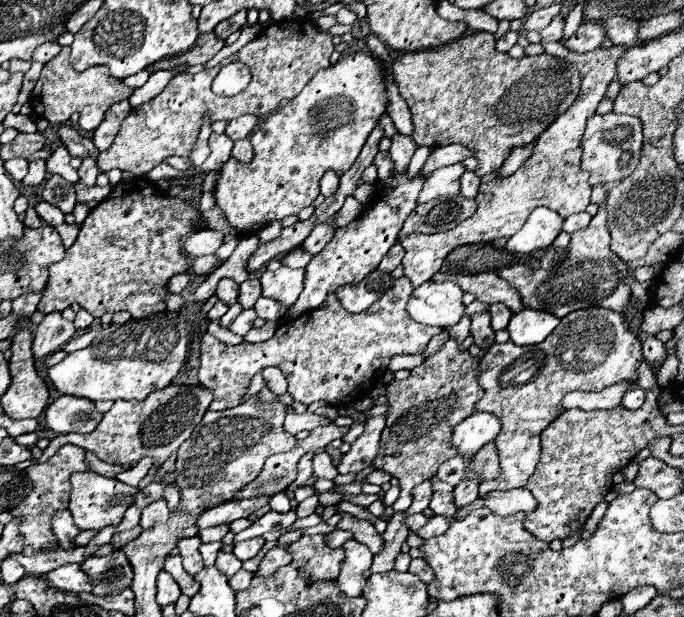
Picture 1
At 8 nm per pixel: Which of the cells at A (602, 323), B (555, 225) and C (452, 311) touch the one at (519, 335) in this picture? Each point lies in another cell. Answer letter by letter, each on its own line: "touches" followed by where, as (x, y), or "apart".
A: touches (535, 343)
B: apart
C: apart

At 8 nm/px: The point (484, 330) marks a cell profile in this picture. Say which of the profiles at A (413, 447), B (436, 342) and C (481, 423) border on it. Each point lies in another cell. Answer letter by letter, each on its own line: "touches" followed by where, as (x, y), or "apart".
A: touches (469, 325)
B: apart
C: apart

